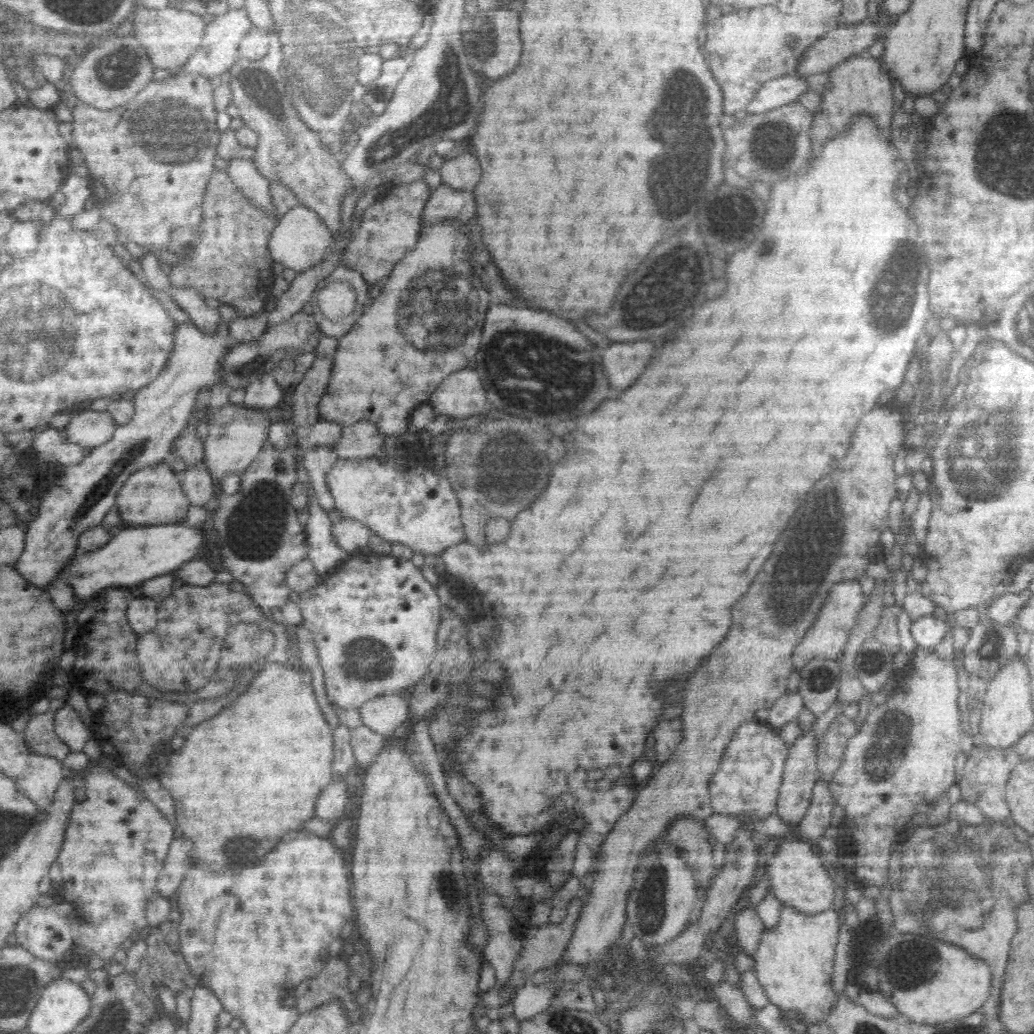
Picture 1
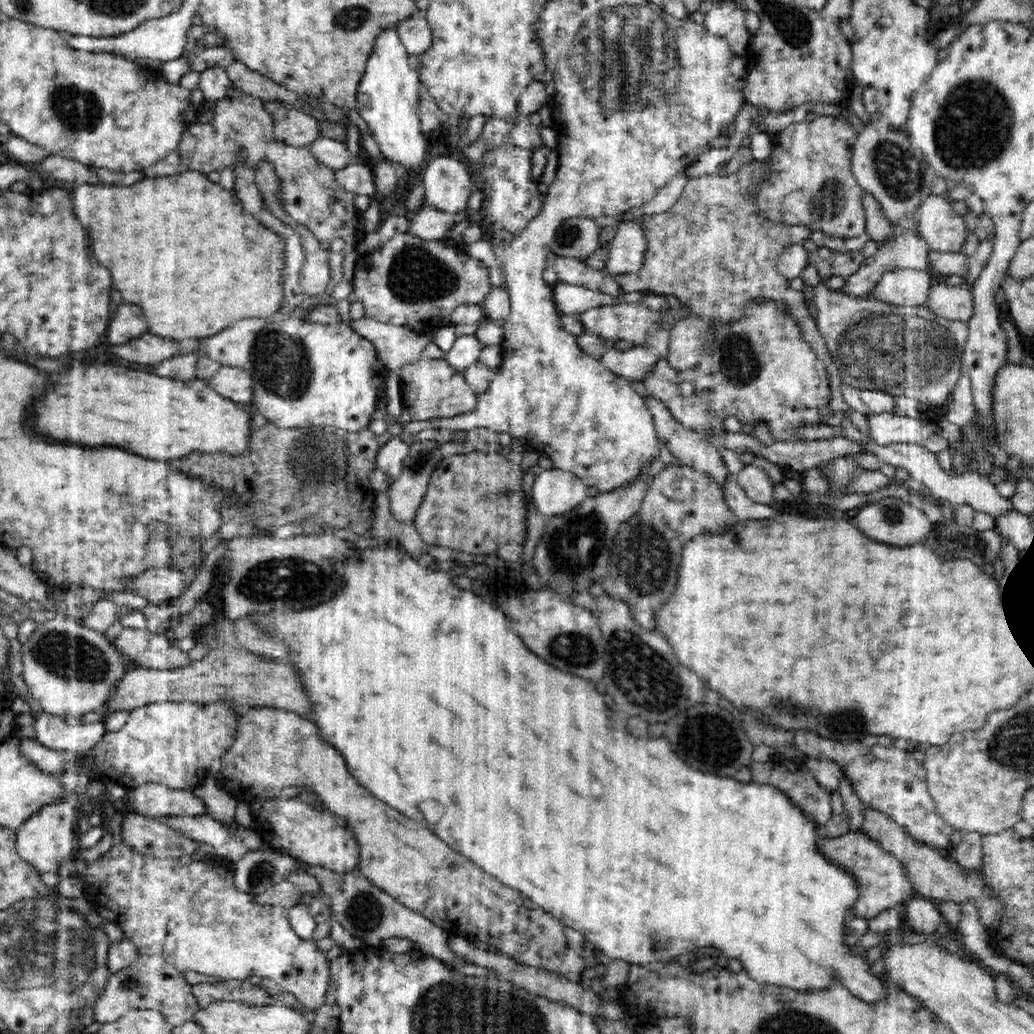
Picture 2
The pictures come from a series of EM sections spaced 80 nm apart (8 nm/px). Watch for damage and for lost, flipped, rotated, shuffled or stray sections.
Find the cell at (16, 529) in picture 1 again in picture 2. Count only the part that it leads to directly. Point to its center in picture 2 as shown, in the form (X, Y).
(416, 38)

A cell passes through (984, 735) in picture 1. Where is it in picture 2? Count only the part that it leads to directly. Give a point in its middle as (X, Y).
(239, 1030)

